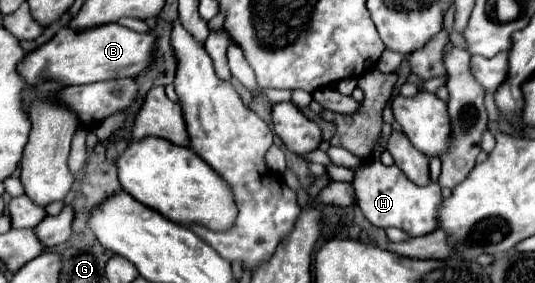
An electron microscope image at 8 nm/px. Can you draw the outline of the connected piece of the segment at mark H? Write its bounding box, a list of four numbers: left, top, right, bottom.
[353,161,441,237]

